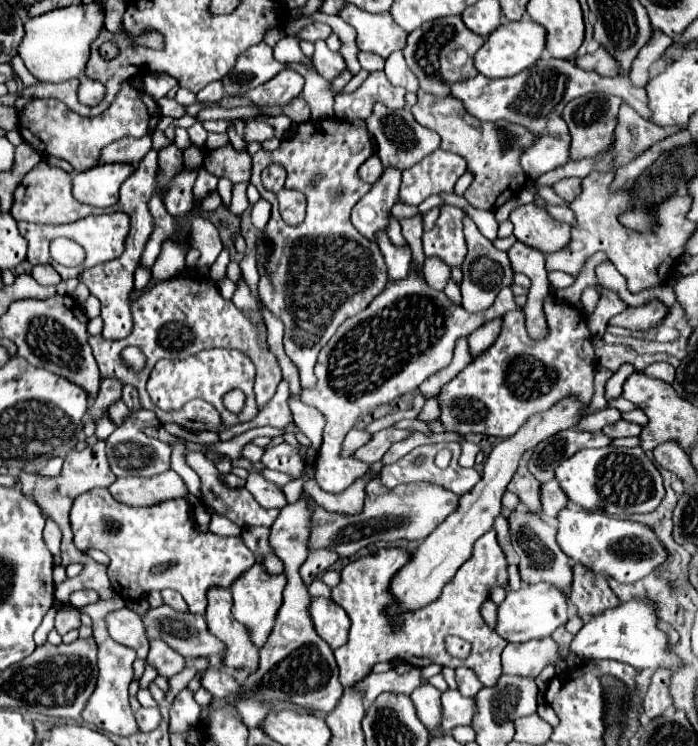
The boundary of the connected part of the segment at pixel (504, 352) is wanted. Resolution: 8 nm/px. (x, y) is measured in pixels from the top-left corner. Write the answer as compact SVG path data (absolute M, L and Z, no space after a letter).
M548 295L546 323L548 323L548 335L542 341L532 341L524 325L524 311L516 309L506 313L502 333L498 335L498 339L440 389L438 405L440 405L440 423L444 425L444 431L458 431L464 435L486 433L492 437L506 439L514 435L528 421L528 417L548 411L554 403L566 397L574 397L584 405L592 401L594 395L592 379L594 379L596 361L594 361L594 347L590 339L592 335L586 327L584 317L570 303L560 301L554 295Z

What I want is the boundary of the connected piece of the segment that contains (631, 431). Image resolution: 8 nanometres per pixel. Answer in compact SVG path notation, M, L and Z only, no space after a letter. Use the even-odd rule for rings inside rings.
M616 421L614 425L606 425L606 429L602 429L602 433L606 433L610 439L616 439L616 437L632 437L632 435L638 435L640 431L642 431L640 425L628 423L628 421Z

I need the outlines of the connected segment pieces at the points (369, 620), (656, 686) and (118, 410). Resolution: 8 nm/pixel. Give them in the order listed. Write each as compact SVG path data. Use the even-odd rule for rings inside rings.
M490 529L474 543L472 557L456 571L454 579L446 583L436 601L416 611L404 611L402 623L386 615L386 555L402 555L402 547L378 549L374 555L360 557L348 563L342 569L342 581L332 589L332 599L342 605L352 619L348 643L334 651L340 669L340 683L344 687L350 687L364 679L374 663L398 659L414 667L426 667L430 663L454 669L468 667L478 675L484 687L494 687L502 675L500 653L508 641L498 637L498 633L494 633L486 625L480 609L484 601L490 599L490 591L494 587L508 587L508 563L496 541L496 531ZM448 635L462 637L472 645L472 651L466 659L456 659L446 651L444 639Z
M658 669L652 675L650 687L648 687L646 697L644 697L644 713L648 715L648 719L658 717L668 707L672 707L672 697L668 693L668 677L670 677L670 673L666 669Z
M120 399L120 401L116 401L116 403L110 407L110 411L108 411L108 413L112 415L112 421L120 425L120 423L122 423L122 419L130 413L130 409L128 409L128 407L126 407L126 403Z

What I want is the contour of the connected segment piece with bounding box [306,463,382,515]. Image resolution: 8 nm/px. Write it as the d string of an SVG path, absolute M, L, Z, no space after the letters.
M382 463L370 465L368 473L364 477L360 477L358 481L354 481L342 495L330 495L330 493L322 491L318 485L314 485L314 479L306 481L306 493L312 495L316 499L316 503L322 505L326 511L334 511L334 513L342 513L342 515L356 515L362 511L362 505L364 505L364 485L380 469L382 469Z

